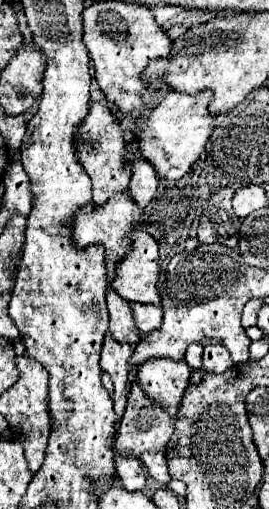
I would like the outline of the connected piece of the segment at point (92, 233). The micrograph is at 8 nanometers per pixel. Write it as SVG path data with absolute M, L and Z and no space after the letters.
M123 191L123 193L117 193L115 197L111 197L107 201L107 205L103 207L95 207L93 213L87 213L85 211L79 211L79 215L75 217L75 223L73 223L73 239L77 243L77 247L87 247L91 243L99 243L107 249L105 253L105 265L107 265L107 277L109 281L115 277L115 263L119 263L119 259L129 251L131 247L131 241L127 237L129 231L135 229L135 225L141 221L141 209L135 201L131 201L129 193Z

